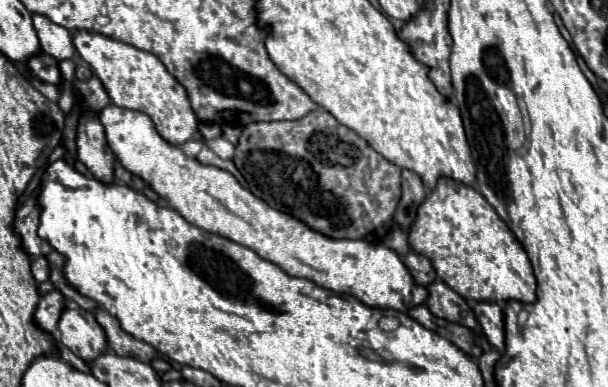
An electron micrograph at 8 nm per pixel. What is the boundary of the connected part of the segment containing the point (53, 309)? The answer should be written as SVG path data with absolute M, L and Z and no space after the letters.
M51 291L41 297L37 311L35 311L35 323L45 333L57 333L57 321L61 317L61 311L65 307L65 299L59 291Z

